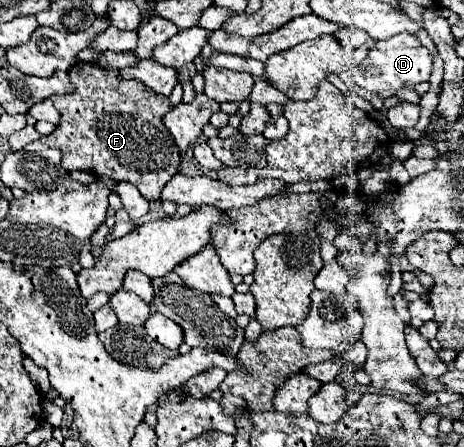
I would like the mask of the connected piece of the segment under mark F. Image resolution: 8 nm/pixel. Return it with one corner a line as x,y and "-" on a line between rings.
76,63
70,69
70,83
74,85
74,93
66,95
52,95
50,101
60,111
60,123
56,129
38,140
30,143
24,150
38,152
48,148
62,151
62,167
66,171
88,171
96,177
106,175
114,181
130,181
134,183
142,197
148,201
158,201
162,187
178,173
180,169
180,153
178,147
170,135
170,131
164,127
162,117
174,107
168,97
156,95
152,89
148,89
140,81
122,81
118,79
116,71
102,69
98,63

